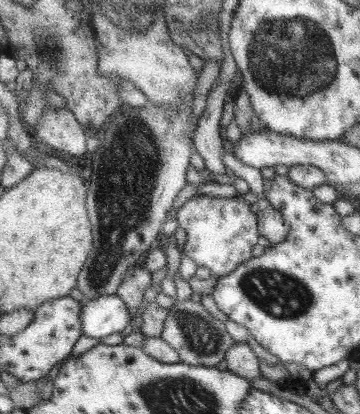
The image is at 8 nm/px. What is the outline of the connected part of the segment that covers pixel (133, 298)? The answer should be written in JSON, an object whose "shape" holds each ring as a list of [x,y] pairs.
{"shape":[[[131,268],[132,276],[128,280],[122,281],[117,287],[116,295],[125,302],[132,319],[135,319],[139,314],[138,310],[144,302],[145,289],[151,286],[151,276],[144,268]]]}

